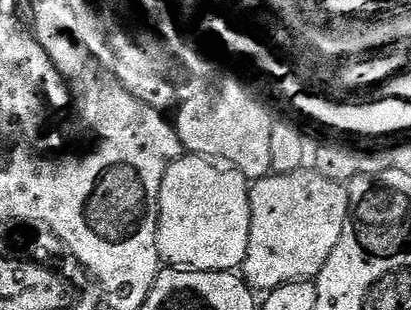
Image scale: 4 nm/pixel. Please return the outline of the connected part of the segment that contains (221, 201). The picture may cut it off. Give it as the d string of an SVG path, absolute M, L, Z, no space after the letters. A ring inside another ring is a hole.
M186 153L175 159L160 185L159 256L171 267L192 271L241 268L250 236L250 188L245 175L223 169L203 156Z

